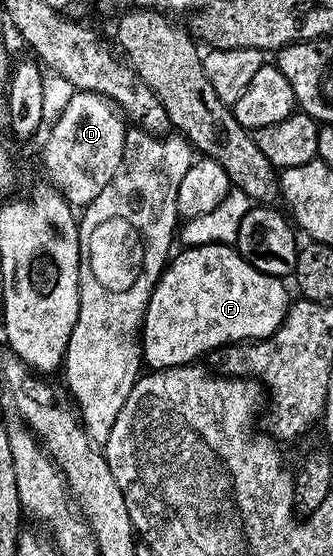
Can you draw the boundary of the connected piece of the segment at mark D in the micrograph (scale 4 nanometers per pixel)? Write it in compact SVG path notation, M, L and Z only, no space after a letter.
M75 90L56 119L49 123L50 135L42 146L45 181L61 192L71 207L84 208L116 176L122 166L128 122L118 106L96 91Z

